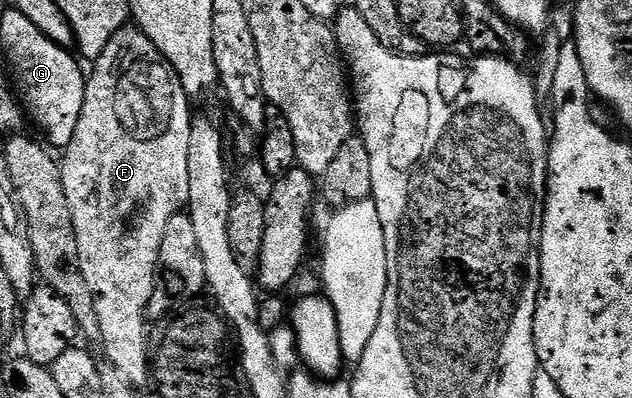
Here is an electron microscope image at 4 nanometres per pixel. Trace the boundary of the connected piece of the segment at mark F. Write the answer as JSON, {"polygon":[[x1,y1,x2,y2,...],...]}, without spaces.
{"polygon":[[126,25,107,41,103,53,92,64,93,72,88,72,85,80,85,100,83,101,83,113,79,117,79,125,75,125,75,137,71,137,71,145,64,148,60,156,61,176,63,177,63,189,67,197,67,205,71,208,71,217,75,225,75,241,79,245,79,269,83,269,83,277,87,277,87,289,91,289,95,301,95,313,99,313,99,331,101,333,100,346,105,347,104,358,115,364,121,374,130,380,146,378,147,368,151,363,151,343,145,340,145,323,147,324,147,308,151,297,155,280,159,275,161,262,161,242,163,233,167,230,167,221,171,217,182,214,188,208,191,197,191,181,187,178,187,152,191,145,191,125,194,116,189,115,189,103,191,97,183,89,175,69,159,53,159,49,145,36,135,25]]}

